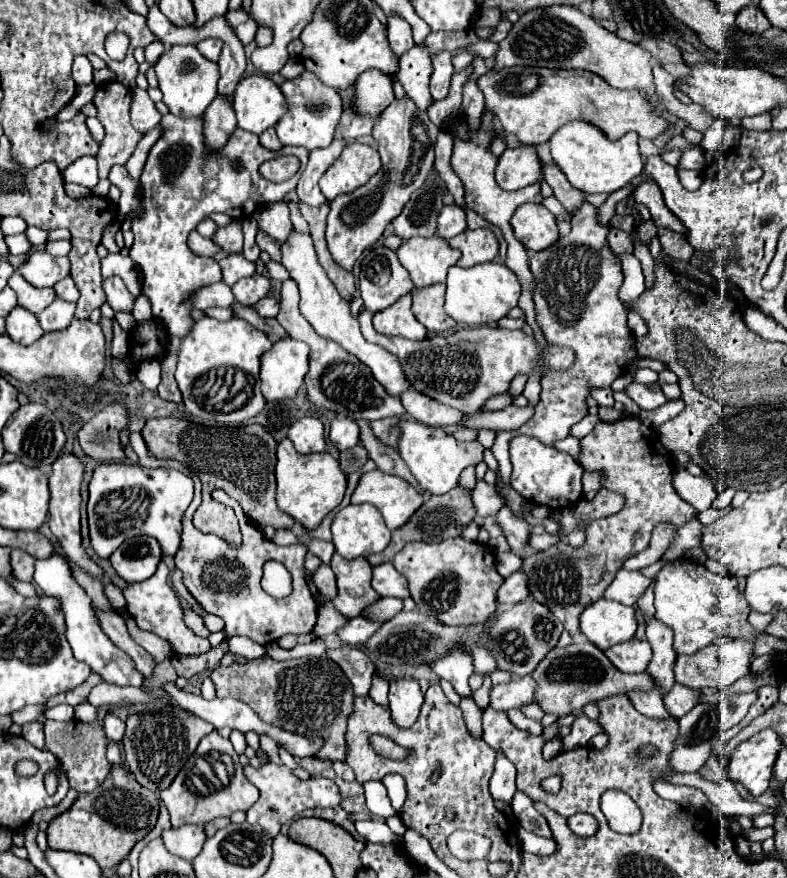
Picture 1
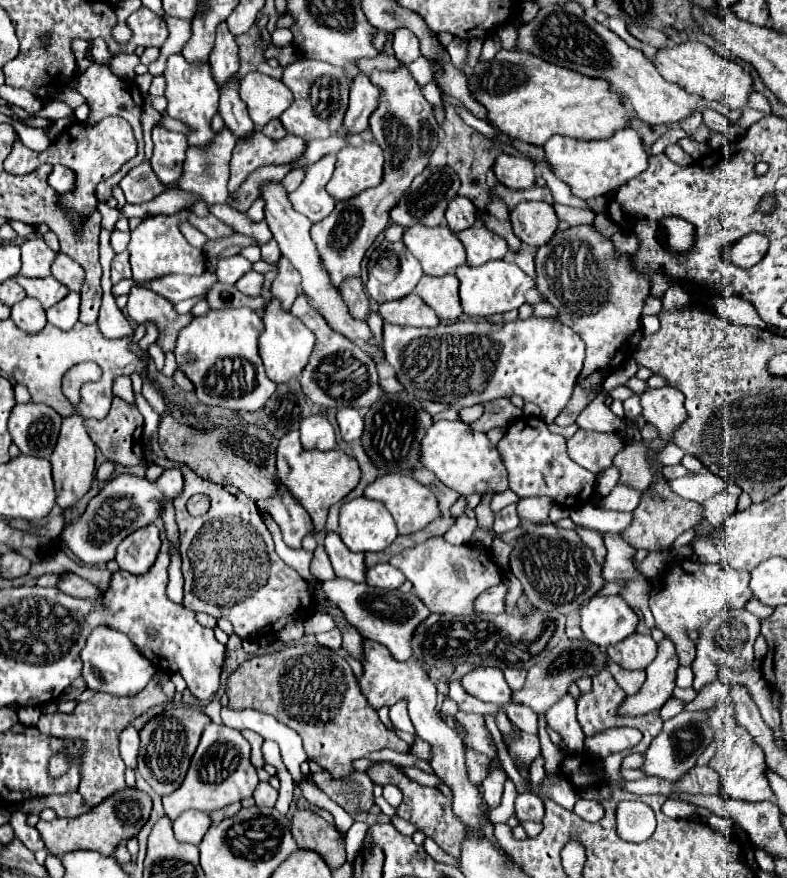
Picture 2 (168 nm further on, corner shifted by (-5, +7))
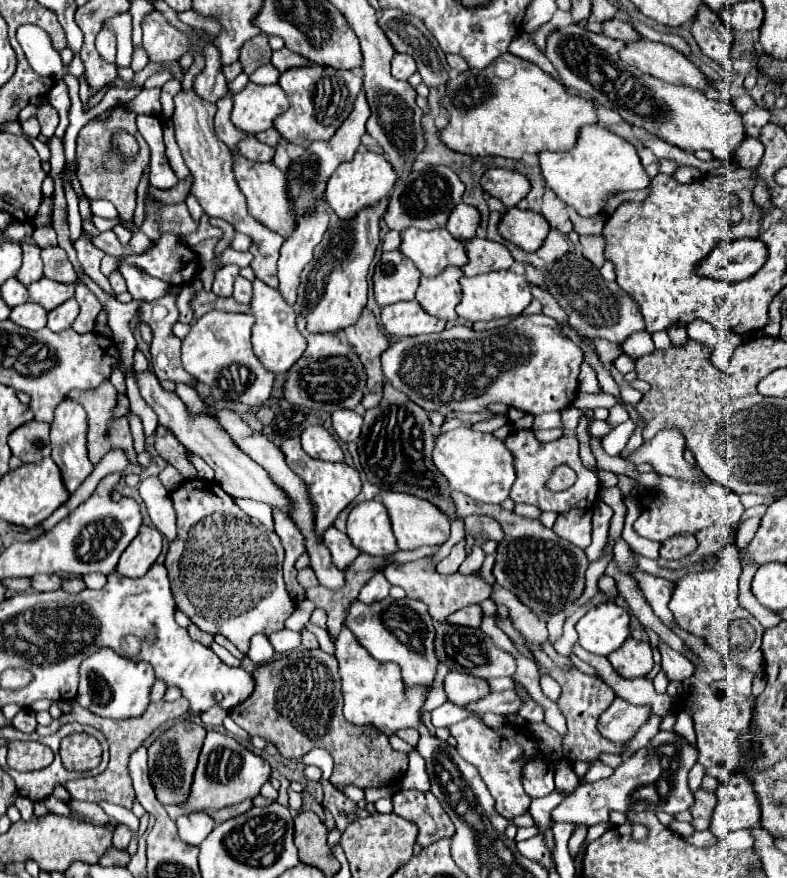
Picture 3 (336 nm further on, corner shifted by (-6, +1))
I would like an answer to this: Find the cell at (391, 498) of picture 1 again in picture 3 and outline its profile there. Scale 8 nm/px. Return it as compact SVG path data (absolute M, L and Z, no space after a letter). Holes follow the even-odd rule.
M385 491L381 495L381 503L385 505L391 523L393 523L393 533L397 539L397 547L403 551L411 551L423 545L437 545L445 543L449 539L449 527L451 519L445 519L443 511L437 511L433 503L425 503L425 499L417 499L415 495L405 495L405 493L395 493L395 491Z

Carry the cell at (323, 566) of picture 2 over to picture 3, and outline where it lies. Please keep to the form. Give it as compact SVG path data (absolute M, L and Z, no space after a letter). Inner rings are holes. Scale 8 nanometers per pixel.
M311 567L298 570L297 580L305 590L319 585L316 575Z

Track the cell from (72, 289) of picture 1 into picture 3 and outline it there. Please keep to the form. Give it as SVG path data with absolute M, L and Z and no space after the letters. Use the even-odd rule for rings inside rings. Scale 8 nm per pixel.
M47 247L41 253L45 265L45 277L59 281L59 283L75 283L77 273L67 259L67 253L61 247Z

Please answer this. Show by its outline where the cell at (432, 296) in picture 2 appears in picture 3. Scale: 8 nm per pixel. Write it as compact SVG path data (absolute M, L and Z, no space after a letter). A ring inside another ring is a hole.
M447 267L437 277L423 277L415 299L429 315L445 321L455 321L455 307L461 301L461 275L463 271L459 267Z

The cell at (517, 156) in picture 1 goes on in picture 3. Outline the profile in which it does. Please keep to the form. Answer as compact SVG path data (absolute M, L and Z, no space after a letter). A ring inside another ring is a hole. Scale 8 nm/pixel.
M489 169L481 177L481 187L503 201L505 207L515 207L529 191L531 183L517 171L509 169Z

